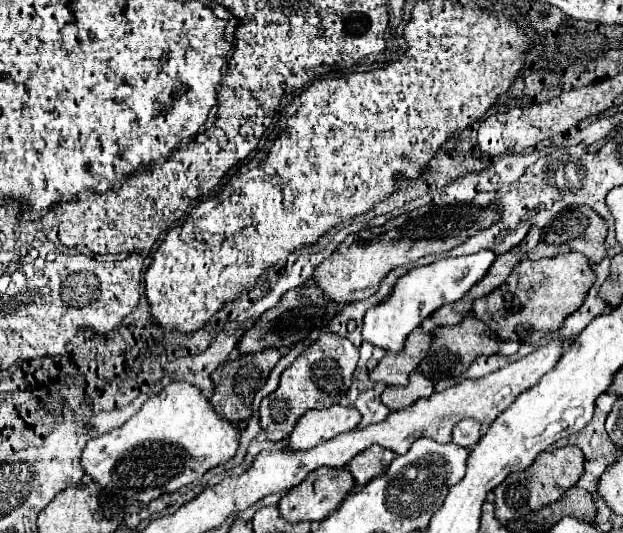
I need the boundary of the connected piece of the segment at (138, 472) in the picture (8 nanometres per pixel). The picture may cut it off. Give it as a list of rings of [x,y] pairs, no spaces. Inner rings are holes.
[[[174,381],[150,397],[122,427],[88,441],[82,467],[96,483],[120,489],[128,499],[148,503],[198,481],[208,469],[230,461],[236,455],[238,441],[240,429],[222,419],[198,387]]]

